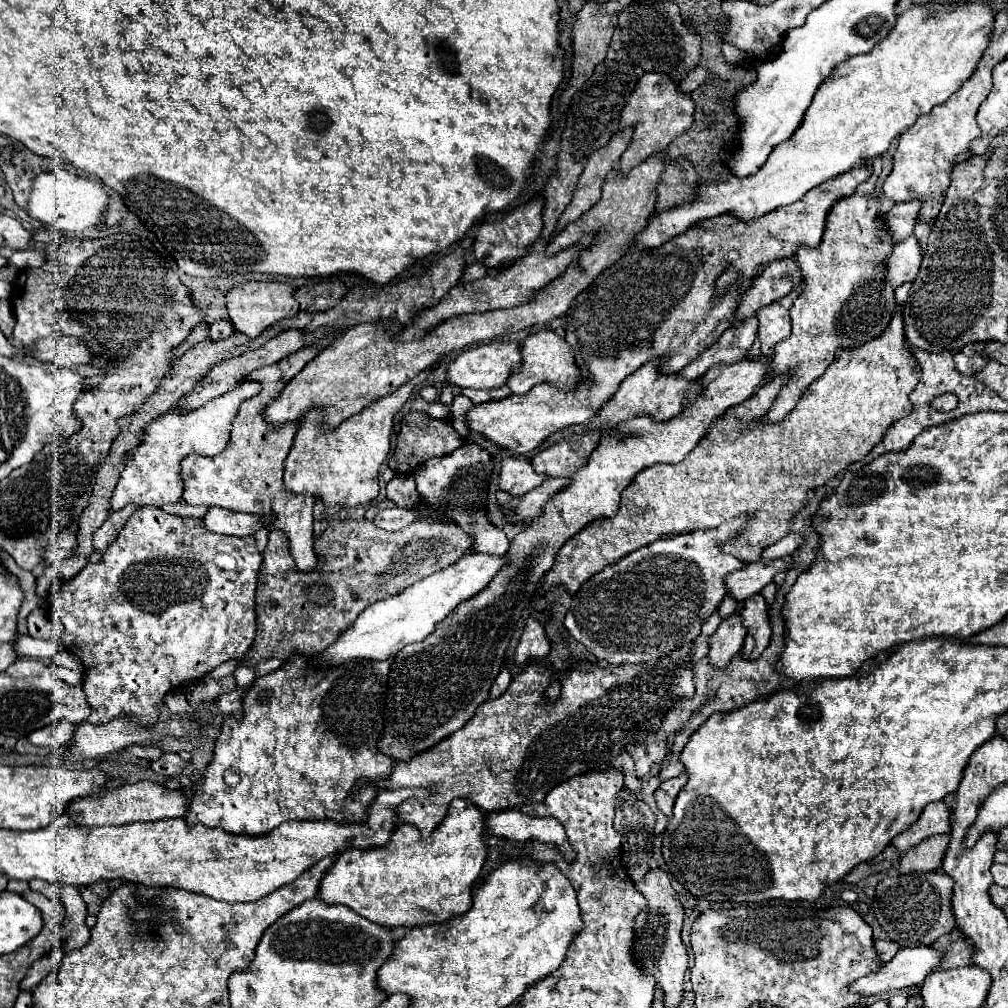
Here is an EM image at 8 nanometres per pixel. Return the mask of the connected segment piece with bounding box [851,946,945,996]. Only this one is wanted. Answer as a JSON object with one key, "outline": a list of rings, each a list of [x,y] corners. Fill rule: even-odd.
{"outline":[[[933,946],[901,948],[891,962],[887,962],[881,970],[859,978],[851,990],[865,996],[879,996],[891,990],[919,986],[941,964],[943,956],[945,954]]]}

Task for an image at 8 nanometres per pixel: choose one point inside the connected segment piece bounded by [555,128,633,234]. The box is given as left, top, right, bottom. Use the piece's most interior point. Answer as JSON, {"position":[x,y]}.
{"position":[601,161]}

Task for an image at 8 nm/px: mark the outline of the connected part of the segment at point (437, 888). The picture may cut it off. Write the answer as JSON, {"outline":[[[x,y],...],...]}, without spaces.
{"outline":[[[453,800],[445,818],[429,838],[421,838],[421,832],[413,824],[399,824],[389,844],[383,848],[343,850],[321,880],[319,900],[325,904],[343,904],[355,910],[359,916],[389,928],[441,924],[451,920],[471,908],[471,890],[487,858],[487,844],[483,842],[483,834],[485,814],[471,800]]]}

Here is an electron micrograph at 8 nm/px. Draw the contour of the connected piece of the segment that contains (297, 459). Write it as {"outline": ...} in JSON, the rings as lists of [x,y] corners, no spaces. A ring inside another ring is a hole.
{"outline":[[[435,366],[427,368],[425,372],[417,374],[413,380],[405,382],[403,386],[395,388],[391,394],[387,394],[385,398],[379,398],[375,402],[371,402],[369,406],[365,406],[359,414],[343,420],[337,428],[333,430],[327,430],[323,428],[321,420],[323,420],[323,412],[319,408],[313,408],[309,410],[301,422],[299,422],[299,432],[295,436],[295,444],[285,460],[285,486],[287,490],[295,492],[295,494],[301,494],[301,492],[309,492],[313,494],[317,500],[323,500],[325,506],[361,506],[361,504],[369,504],[373,498],[377,498],[379,494],[379,466],[381,462],[387,458],[389,454],[389,438],[391,438],[391,432],[393,432],[393,418],[395,414],[403,408],[403,404],[409,400],[413,388],[417,384],[421,384],[431,372],[433,372]]]}

